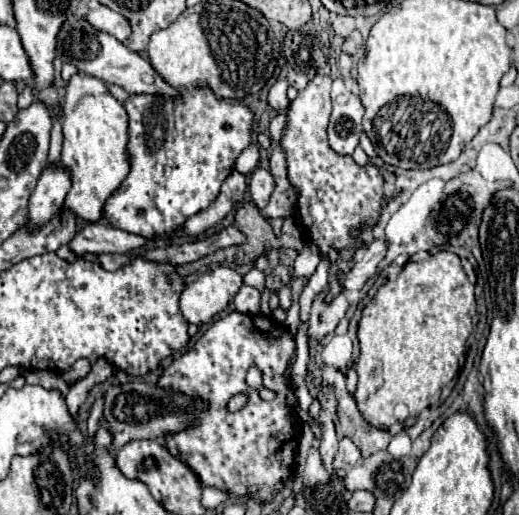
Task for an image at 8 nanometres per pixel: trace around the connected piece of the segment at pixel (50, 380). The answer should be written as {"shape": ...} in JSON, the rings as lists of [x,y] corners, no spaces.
{"shape":[[[29,370],[25,376],[27,382],[39,382],[43,388],[57,388],[61,394],[67,394],[70,385],[63,382],[55,372],[45,372],[45,370]]]}

